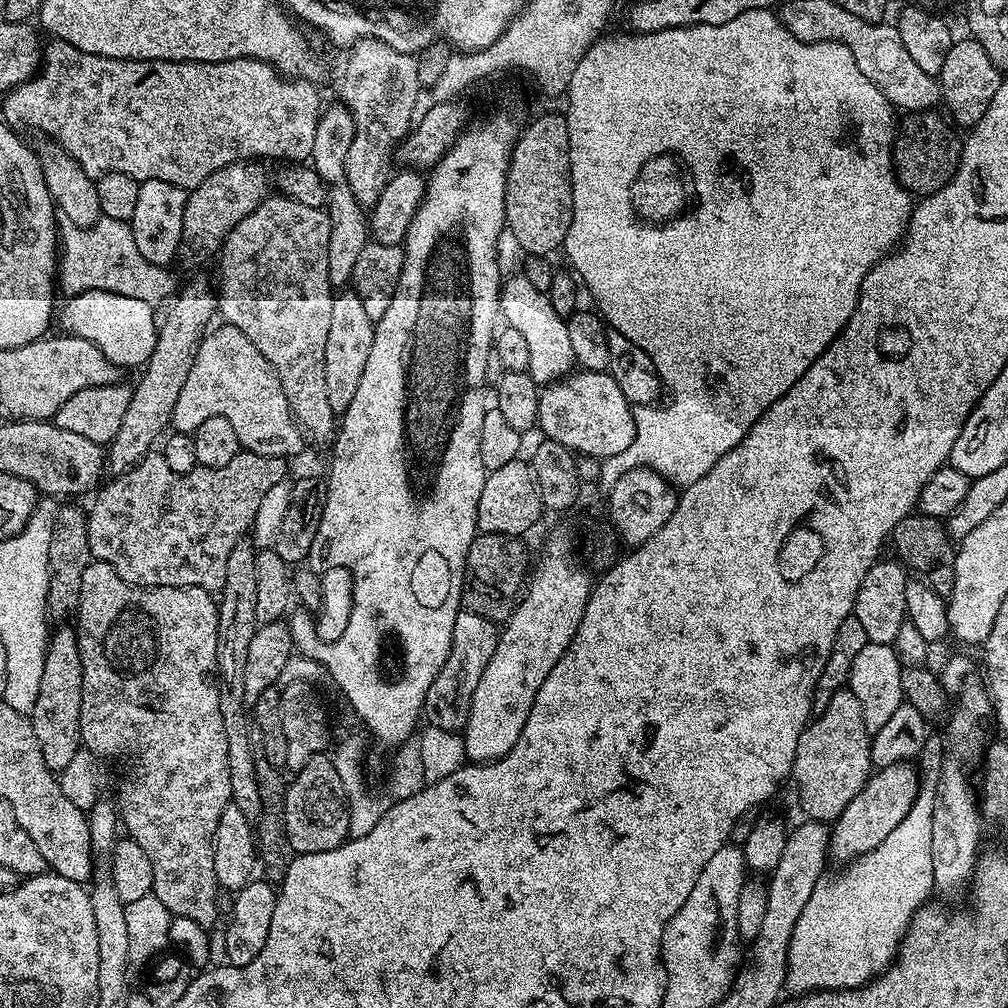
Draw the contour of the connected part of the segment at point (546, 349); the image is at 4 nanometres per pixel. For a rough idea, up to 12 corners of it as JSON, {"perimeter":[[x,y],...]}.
{"perimeter":[[522,274],[507,277],[500,316],[547,386],[573,371],[567,319]]}

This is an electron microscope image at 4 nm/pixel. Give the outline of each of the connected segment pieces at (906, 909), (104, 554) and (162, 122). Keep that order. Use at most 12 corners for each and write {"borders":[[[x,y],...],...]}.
{"borders":[[[935,775],[910,814],[816,885],[792,994],[860,988],[934,892]],[[282,456],[174,474],[95,493],[92,555],[140,588],[219,593]],[[52,38],[3,119],[90,177],[191,190],[307,161],[316,88],[262,60]]]}

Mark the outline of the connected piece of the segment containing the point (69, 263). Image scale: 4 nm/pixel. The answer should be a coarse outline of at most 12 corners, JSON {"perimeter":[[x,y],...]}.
{"perimeter":[[127,220],[58,224],[58,288],[142,298],[177,291]]}

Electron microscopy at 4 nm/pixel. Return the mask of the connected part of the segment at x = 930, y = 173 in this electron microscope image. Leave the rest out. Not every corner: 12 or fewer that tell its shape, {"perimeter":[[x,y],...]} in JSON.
{"perimeter":[[929,110],[892,146],[901,186],[942,190],[960,161],[957,129]]}

